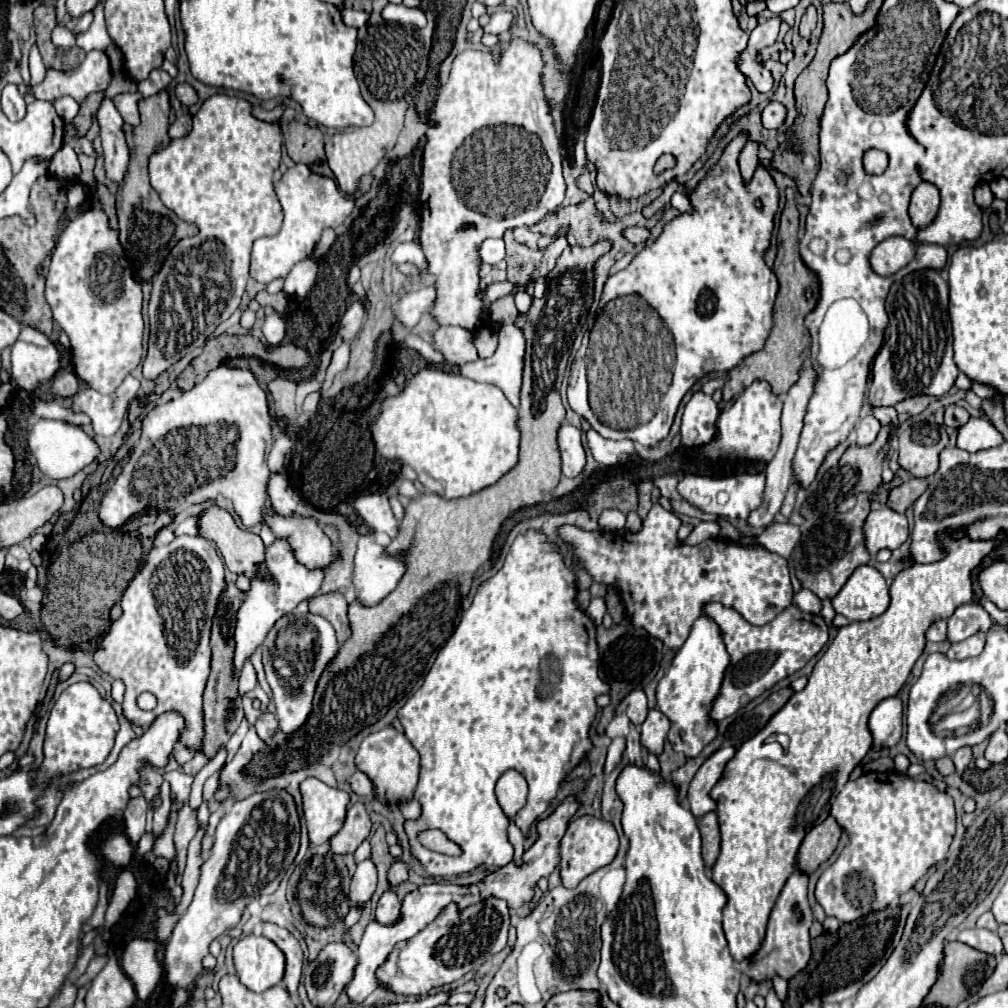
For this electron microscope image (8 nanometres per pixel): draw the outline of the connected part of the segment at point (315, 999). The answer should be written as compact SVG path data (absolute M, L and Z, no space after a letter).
M330 943L306 965L304 985L312 1005L334 1005L344 985L352 979L356 953L346 943Z

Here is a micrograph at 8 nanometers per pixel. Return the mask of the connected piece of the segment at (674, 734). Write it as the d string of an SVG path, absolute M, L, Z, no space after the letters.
M706 615L696 619L686 643L676 651L668 673L660 679L656 689L658 709L670 719L668 741L674 751L686 757L696 757L710 741L716 739L716 721L710 717L710 708L720 695L720 683L730 663L720 627Z

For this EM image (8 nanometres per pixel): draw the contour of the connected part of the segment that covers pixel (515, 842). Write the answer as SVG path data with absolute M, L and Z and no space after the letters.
M510 825L508 827L508 839L510 839L512 847L514 847L516 865L520 865L520 857L522 857L522 851L524 851L524 835L522 835L522 831L516 825Z

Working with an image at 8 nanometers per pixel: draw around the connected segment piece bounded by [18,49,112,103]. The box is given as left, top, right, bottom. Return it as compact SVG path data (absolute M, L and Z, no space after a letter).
M88 51L82 65L73 72L61 72L48 69L44 81L35 86L23 82L19 85L22 96L27 92L34 93L36 99L56 101L64 95L82 103L90 93L104 91L112 79L110 63L104 51Z

